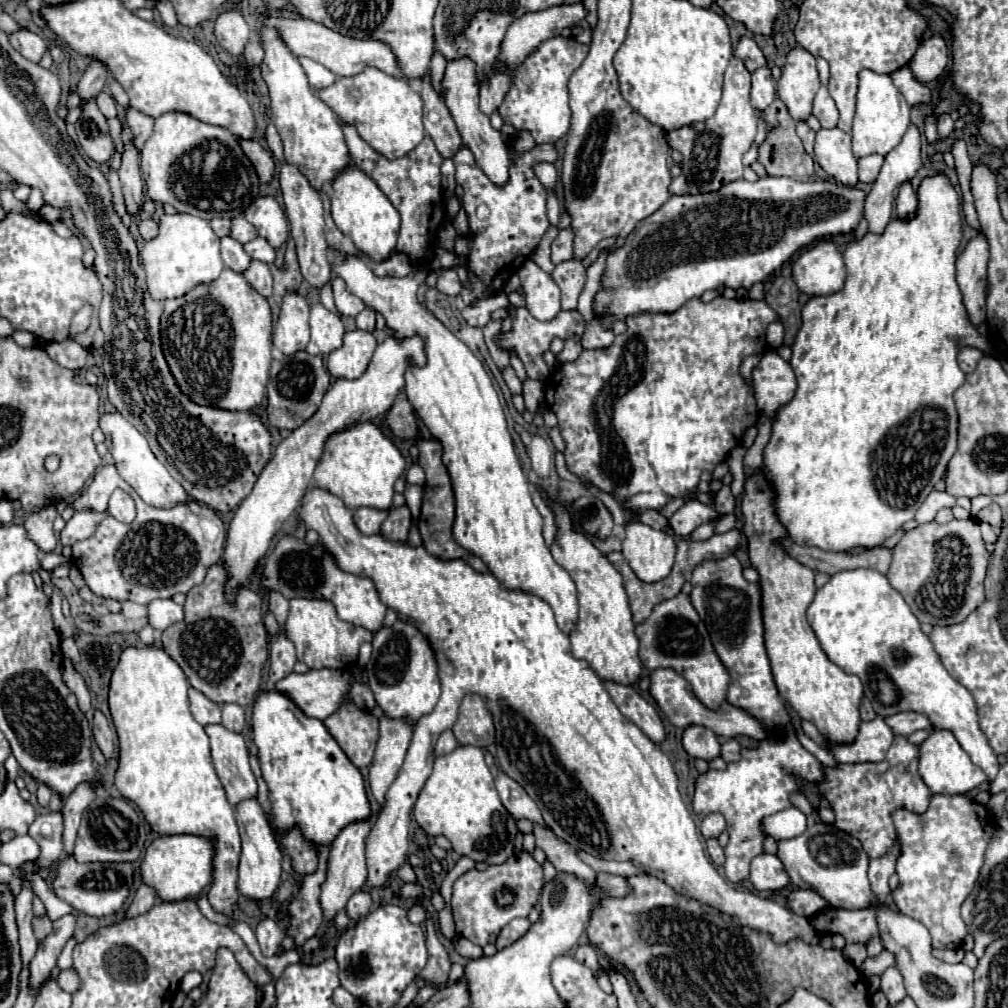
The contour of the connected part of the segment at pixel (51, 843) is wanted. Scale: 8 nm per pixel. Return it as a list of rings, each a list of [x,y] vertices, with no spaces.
[[[49,811],[45,815],[37,815],[37,819],[29,827],[29,835],[41,847],[37,865],[39,865],[39,875],[43,879],[47,879],[47,875],[49,875],[49,865],[57,863],[61,859],[61,853],[63,853],[61,833],[63,833],[61,811]]]

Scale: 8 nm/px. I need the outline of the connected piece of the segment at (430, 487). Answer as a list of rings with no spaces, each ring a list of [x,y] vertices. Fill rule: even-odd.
[[[419,441],[417,447],[419,447],[419,465],[423,467],[423,471],[427,475],[427,483],[425,483],[425,491],[423,491],[423,507],[421,507],[421,517],[419,517],[419,533],[421,533],[425,549],[429,549],[429,553],[433,553],[433,557],[441,557],[443,561],[461,557],[467,565],[477,569],[477,573],[485,573],[487,565],[479,557],[475,557],[469,551],[465,551],[463,547],[459,547],[451,537],[451,527],[453,527],[453,519],[455,519],[455,495],[453,495],[449,473],[441,461],[441,455],[443,455],[441,443],[439,441]]]

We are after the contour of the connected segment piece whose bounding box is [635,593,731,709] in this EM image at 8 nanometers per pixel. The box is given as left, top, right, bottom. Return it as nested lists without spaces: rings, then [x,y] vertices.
[[[679,593],[677,597],[655,605],[653,613],[641,625],[635,625],[635,635],[639,639],[639,657],[643,667],[645,663],[649,671],[671,667],[689,681],[695,697],[709,709],[717,709],[725,701],[727,687],[731,681],[729,673],[715,655],[705,623],[699,619],[689,595]]]

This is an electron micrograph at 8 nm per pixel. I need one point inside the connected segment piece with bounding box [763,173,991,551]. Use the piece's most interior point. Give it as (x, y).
(872, 426)

